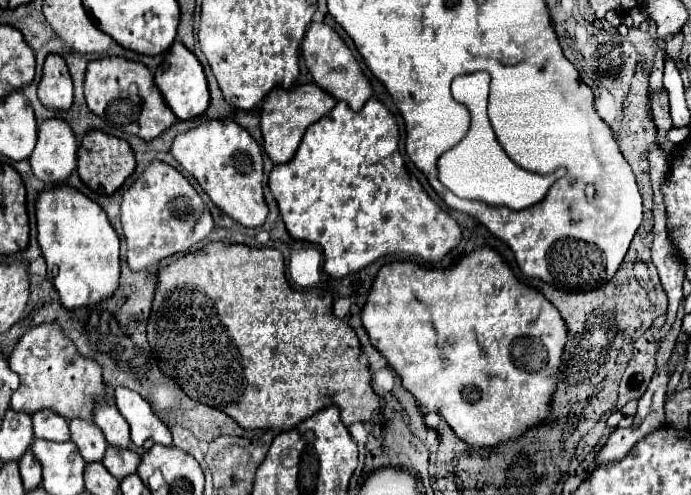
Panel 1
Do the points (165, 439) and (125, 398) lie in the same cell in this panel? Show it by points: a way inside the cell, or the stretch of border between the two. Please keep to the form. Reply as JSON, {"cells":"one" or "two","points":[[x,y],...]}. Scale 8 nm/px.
{"cells":"one","points":[[157,423],[132,412]]}

